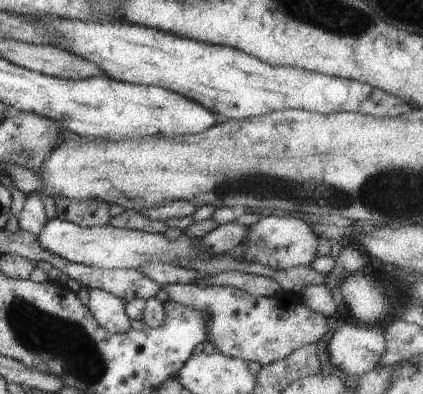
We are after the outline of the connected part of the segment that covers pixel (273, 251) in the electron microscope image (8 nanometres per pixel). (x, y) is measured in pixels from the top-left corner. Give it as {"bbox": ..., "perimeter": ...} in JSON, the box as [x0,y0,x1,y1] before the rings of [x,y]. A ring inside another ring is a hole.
{"bbox":[240,216,318,271],"perimeter":[[[268,216],[246,227],[246,235],[240,241],[241,259],[248,263],[261,263],[274,271],[287,270],[294,266],[310,266],[316,256],[318,241],[305,223],[294,217]]]}

